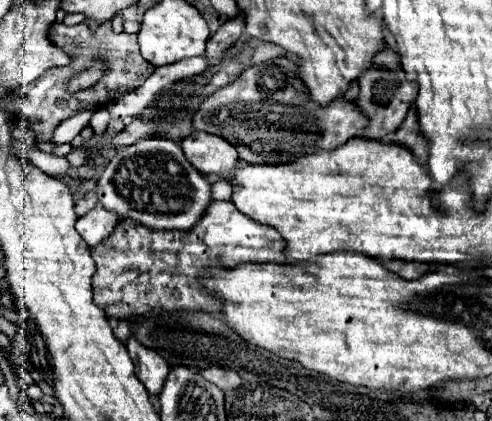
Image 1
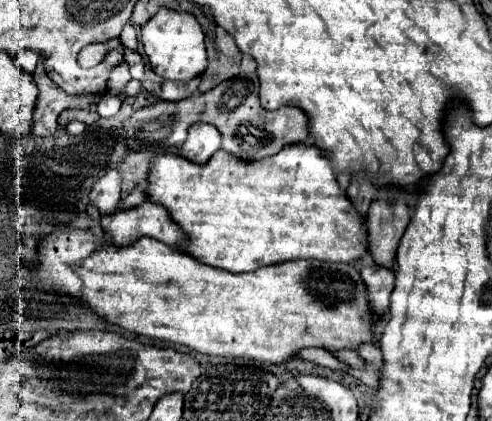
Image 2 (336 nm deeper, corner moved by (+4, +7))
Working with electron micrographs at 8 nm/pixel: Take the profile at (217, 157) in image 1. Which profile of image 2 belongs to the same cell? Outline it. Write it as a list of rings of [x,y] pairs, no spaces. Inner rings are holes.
[[[196,123],[188,129],[188,139],[182,145],[180,155],[192,163],[204,163],[220,149],[220,133],[214,125]]]

